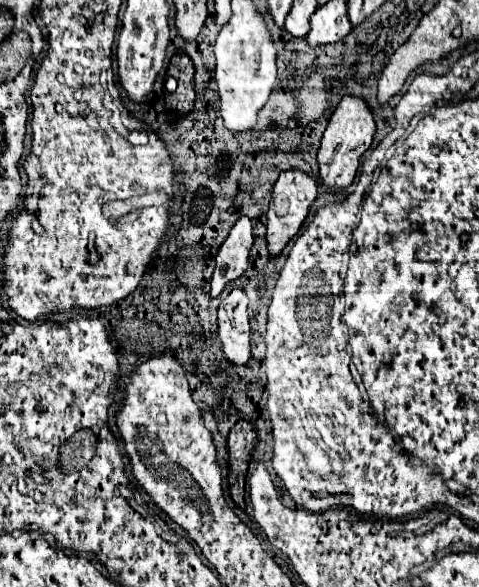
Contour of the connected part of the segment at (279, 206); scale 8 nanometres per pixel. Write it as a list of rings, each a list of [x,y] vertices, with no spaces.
[[[290,169],[290,171],[282,171],[278,181],[274,183],[274,191],[272,191],[272,199],[270,199],[270,209],[268,209],[268,231],[266,231],[266,239],[268,239],[268,249],[270,255],[278,255],[286,243],[298,233],[302,221],[306,219],[308,207],[312,205],[312,201],[318,195],[318,183],[312,175],[308,175],[306,171],[300,169]]]

